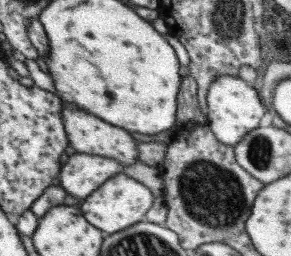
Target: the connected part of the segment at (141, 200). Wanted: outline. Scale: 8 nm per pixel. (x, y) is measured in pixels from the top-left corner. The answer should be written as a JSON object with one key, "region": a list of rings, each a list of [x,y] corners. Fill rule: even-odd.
{"region":[[[118,173],[85,197],[80,205],[80,211],[81,215],[87,219],[87,223],[97,227],[99,231],[115,233],[141,221],[145,211],[150,209],[152,201],[153,197],[147,187],[123,173]]]}

